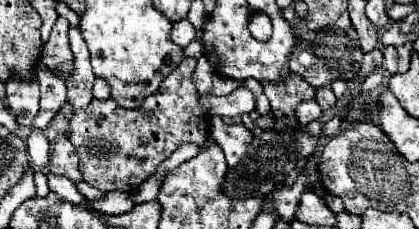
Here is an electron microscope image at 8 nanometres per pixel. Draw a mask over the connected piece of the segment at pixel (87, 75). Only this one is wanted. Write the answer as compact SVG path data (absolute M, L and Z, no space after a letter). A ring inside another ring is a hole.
M79 26L69 28L69 40L71 40L71 50L75 54L75 70L73 76L65 76L58 70L50 69L56 76L65 82L67 88L67 102L75 108L85 108L91 98L93 98L93 84L95 84L95 74L89 64L89 50L87 44L81 36Z

